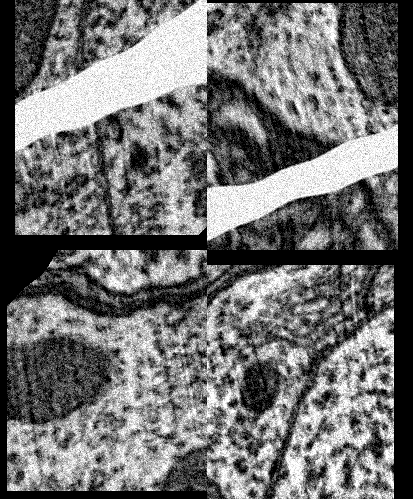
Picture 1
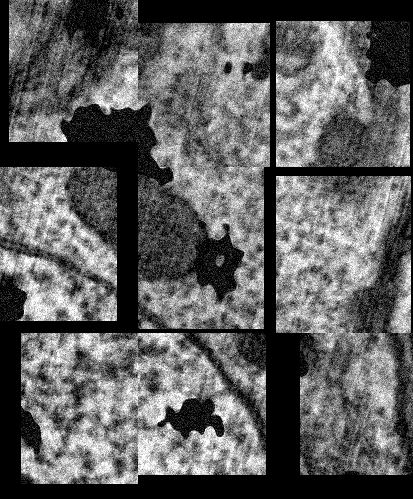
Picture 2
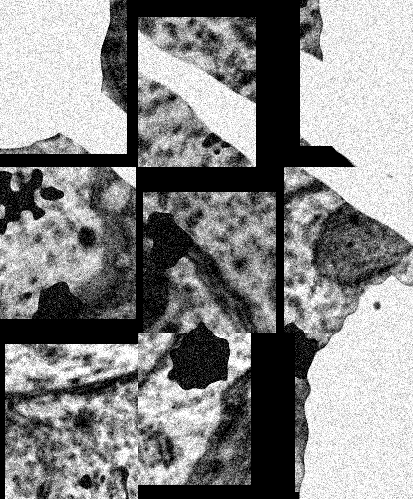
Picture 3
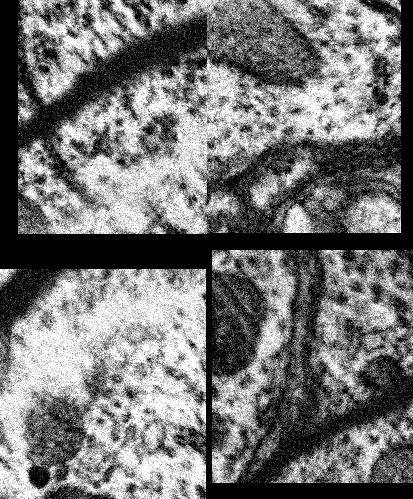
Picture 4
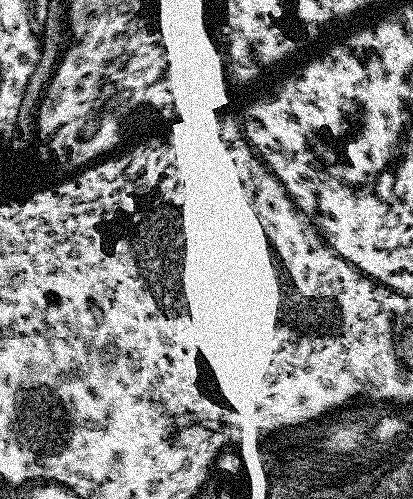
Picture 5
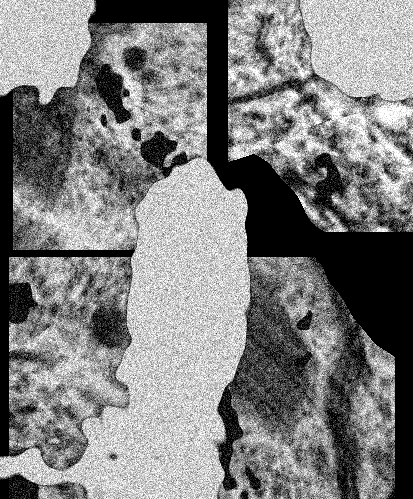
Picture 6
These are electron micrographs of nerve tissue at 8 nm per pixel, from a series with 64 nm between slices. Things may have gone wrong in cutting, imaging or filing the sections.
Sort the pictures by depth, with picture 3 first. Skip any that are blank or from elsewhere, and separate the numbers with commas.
3, 6, 1, 2, 5, 4

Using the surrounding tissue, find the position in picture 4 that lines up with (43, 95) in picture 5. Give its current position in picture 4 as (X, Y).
(308, 330)

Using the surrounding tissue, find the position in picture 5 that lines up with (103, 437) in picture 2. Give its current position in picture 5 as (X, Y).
(385, 45)

